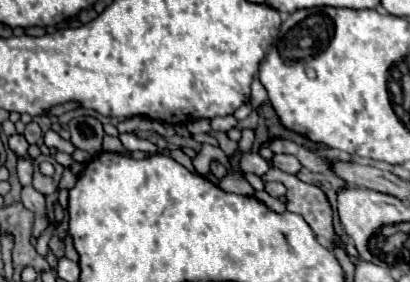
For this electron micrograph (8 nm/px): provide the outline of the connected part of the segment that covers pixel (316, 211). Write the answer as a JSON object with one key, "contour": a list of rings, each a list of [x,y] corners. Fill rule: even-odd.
{"contour":[[[270,168],[264,176],[260,176],[264,182],[282,182],[286,186],[286,208],[290,212],[296,212],[300,214],[308,224],[310,228],[314,230],[314,234],[326,242],[328,248],[346,248],[346,244],[350,242],[348,236],[340,236],[334,232],[334,212],[332,212],[332,206],[326,198],[326,194],[314,186],[314,184],[304,184],[302,180],[298,180],[296,176],[292,174],[286,174],[278,168]]]}

